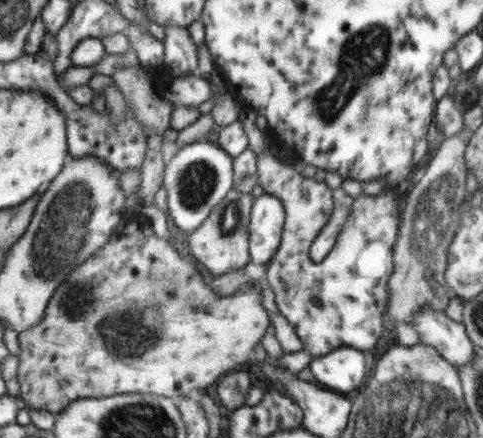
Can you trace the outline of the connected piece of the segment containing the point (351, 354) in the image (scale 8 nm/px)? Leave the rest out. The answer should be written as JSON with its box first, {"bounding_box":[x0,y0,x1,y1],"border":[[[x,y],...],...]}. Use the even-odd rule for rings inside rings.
{"bounding_box":[308,348,364,389],"border":[[[336,348],[317,358],[311,358],[308,369],[315,381],[334,389],[356,389],[364,377],[364,357],[354,348]]]}

